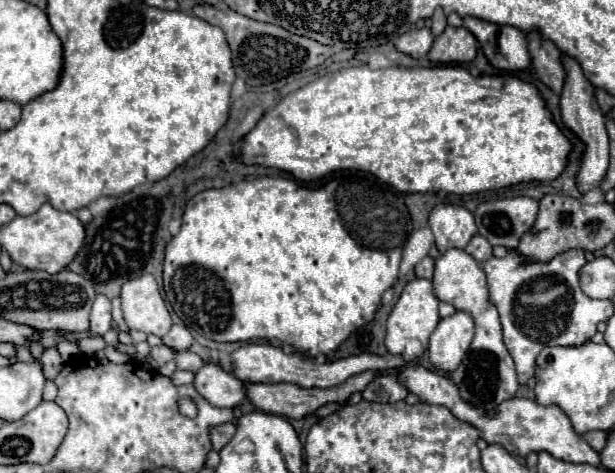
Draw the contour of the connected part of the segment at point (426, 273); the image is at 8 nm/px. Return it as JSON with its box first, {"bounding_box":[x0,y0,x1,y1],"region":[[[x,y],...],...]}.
{"bounding_box":[415,256,435,280],"region":[[[425,256],[417,266],[415,266],[415,276],[417,278],[427,278],[431,280],[433,278],[433,266],[435,266],[435,260],[431,256]]]}

